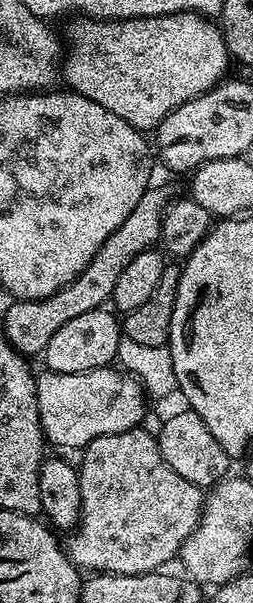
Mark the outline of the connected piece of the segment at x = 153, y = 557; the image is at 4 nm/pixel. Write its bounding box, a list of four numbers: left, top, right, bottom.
[65,426,204,575]

